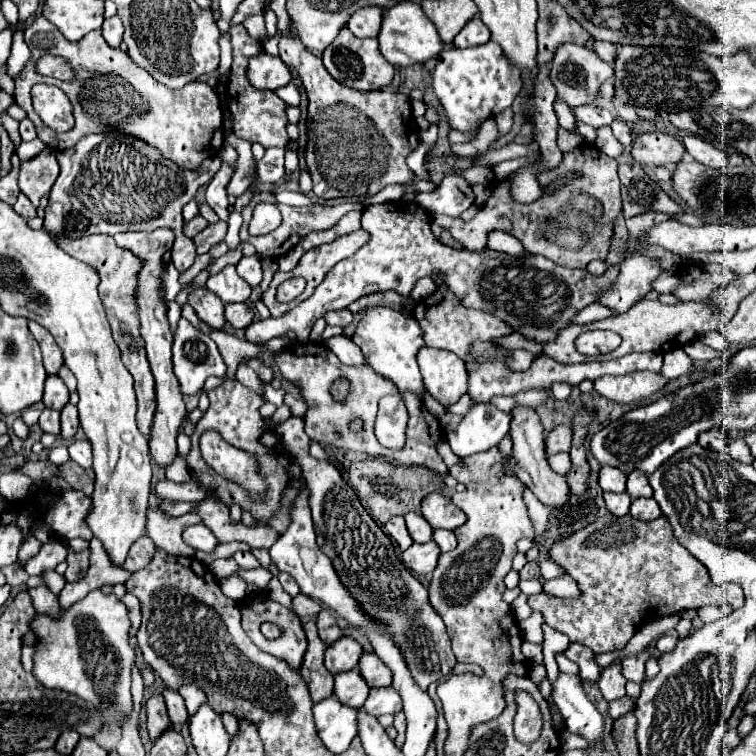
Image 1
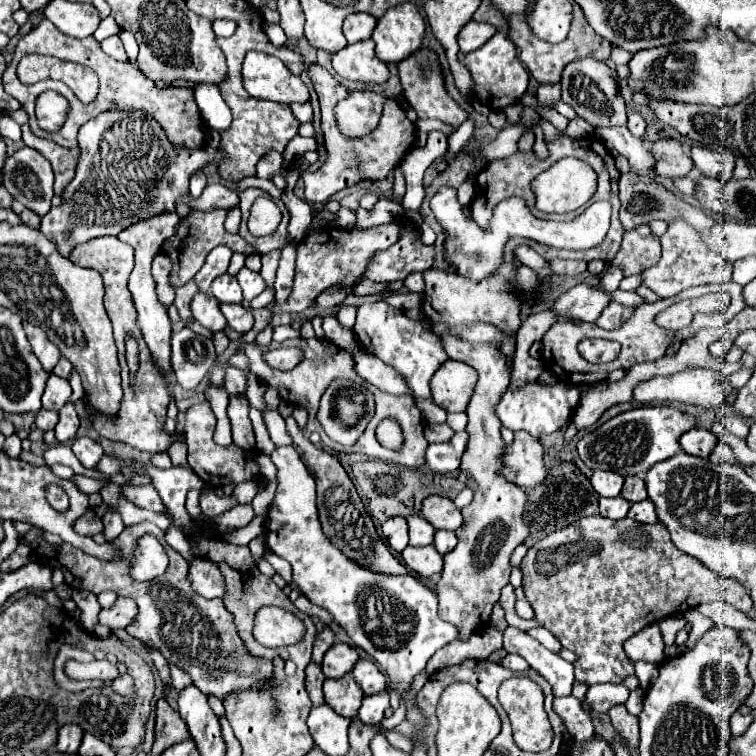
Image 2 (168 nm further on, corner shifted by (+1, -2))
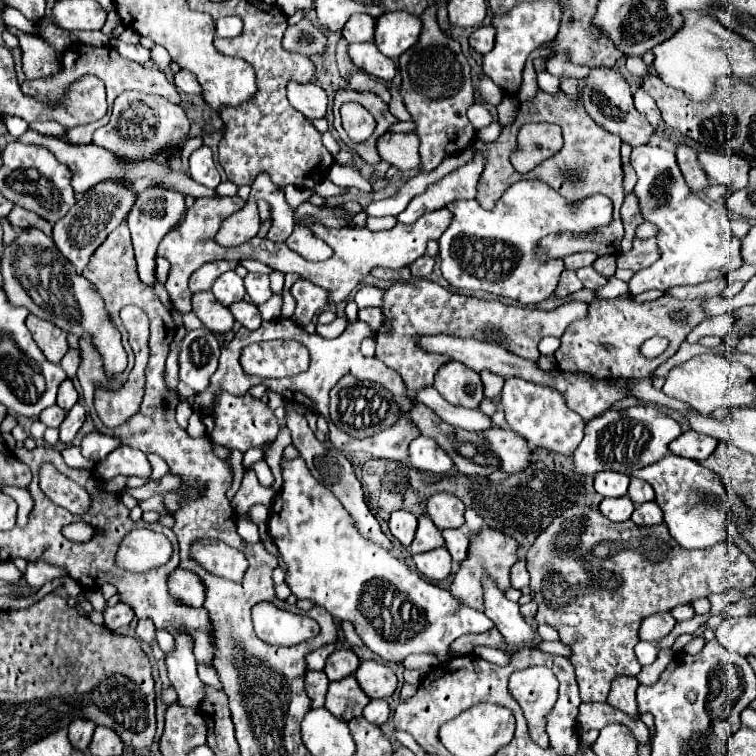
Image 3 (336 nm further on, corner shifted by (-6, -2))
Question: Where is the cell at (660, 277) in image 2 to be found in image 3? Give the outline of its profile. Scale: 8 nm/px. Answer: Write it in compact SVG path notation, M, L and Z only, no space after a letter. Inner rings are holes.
M641 145L635 147L631 153L631 165L637 171L637 185L633 193L637 195L639 209L645 221L657 225L657 245L661 251L659 261L655 261L651 267L641 269L635 273L635 277L627 283L629 293L637 295L649 289L665 291L675 285L697 285L711 279L717 279L719 275L725 275L729 271L735 271L743 265L741 259L741 241L731 231L731 221L725 213L719 213L711 205L707 205L701 197L691 193L687 187L681 169L677 165L675 153L665 151L661 147ZM691 235L709 235L709 239L701 239L703 245L691 247ZM721 235L721 237L711 237ZM709 241L709 245L705 245ZM715 241L715 243L713 243ZM731 241L735 245L731 245Z

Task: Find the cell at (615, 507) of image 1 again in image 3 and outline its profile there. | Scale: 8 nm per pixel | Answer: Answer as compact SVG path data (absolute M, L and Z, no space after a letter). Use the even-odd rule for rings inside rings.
M625 495L625 497L617 497L617 499L603 499L601 505L599 505L599 509L601 509L601 513L603 513L607 519L619 523L619 521L627 521L627 519L631 517L635 505L633 505L633 501Z

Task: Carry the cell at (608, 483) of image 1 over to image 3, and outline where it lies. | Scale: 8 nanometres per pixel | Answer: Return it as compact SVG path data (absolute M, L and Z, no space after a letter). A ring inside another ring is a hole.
M601 471L595 475L595 491L603 497L623 497L627 495L629 477L615 471Z

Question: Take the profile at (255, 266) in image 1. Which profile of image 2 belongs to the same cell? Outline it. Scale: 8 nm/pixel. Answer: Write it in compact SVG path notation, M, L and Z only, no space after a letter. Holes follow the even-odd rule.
M242 267L240 273L236 275L236 279L238 279L238 283L240 283L242 291L244 291L244 299L246 301L252 301L254 297L258 297L264 291L264 287L266 287L266 283L260 277L260 273L250 271L248 267Z

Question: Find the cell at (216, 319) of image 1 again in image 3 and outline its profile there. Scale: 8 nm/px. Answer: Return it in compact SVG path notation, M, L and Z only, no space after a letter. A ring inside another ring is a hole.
M211 291L193 293L193 313L199 317L203 327L213 333L227 333L235 323L229 307L221 305Z

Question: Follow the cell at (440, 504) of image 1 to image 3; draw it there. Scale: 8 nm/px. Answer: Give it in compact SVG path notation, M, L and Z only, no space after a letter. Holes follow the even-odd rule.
M435 493L431 499L427 499L427 515L441 531L459 529L465 523L463 513L463 501L451 493Z

